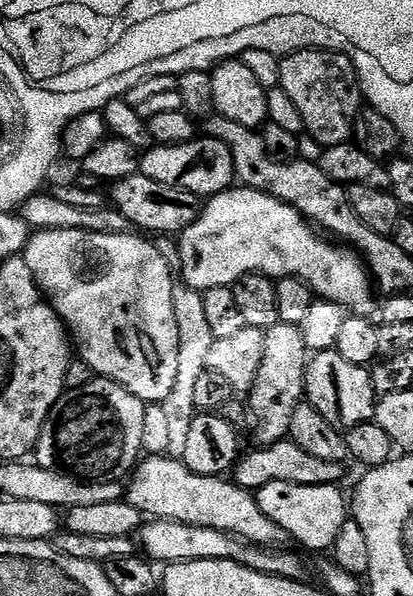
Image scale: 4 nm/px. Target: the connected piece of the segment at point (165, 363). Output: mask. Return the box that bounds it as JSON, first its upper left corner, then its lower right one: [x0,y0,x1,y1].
[22,230,178,404]

